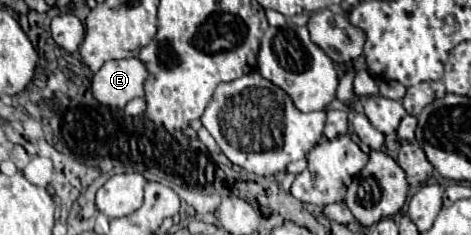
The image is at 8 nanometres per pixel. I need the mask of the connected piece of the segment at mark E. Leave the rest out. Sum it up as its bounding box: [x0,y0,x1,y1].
[92,58,146,108]

